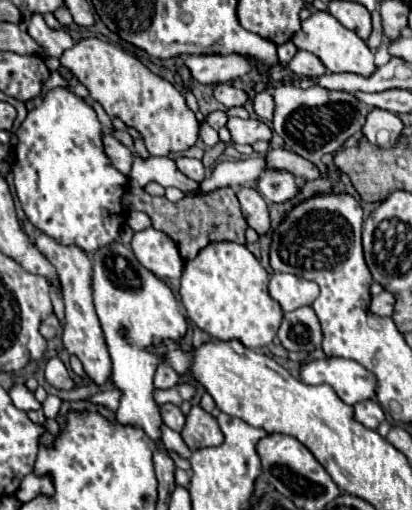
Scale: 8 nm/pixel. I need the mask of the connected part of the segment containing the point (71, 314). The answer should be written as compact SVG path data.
M40 233L40 237L36 239L36 245L50 259L50 263L56 267L60 281L62 281L62 297L64 297L64 305L66 305L66 325L62 331L64 347L68 349L68 353L76 355L82 361L86 375L94 383L102 385L110 377L112 361L110 361L104 333L102 333L98 315L94 311L94 303L92 303L92 263L90 263L90 257L84 251L80 251L80 247L68 247L68 245L56 243L56 239L52 239L44 233Z

